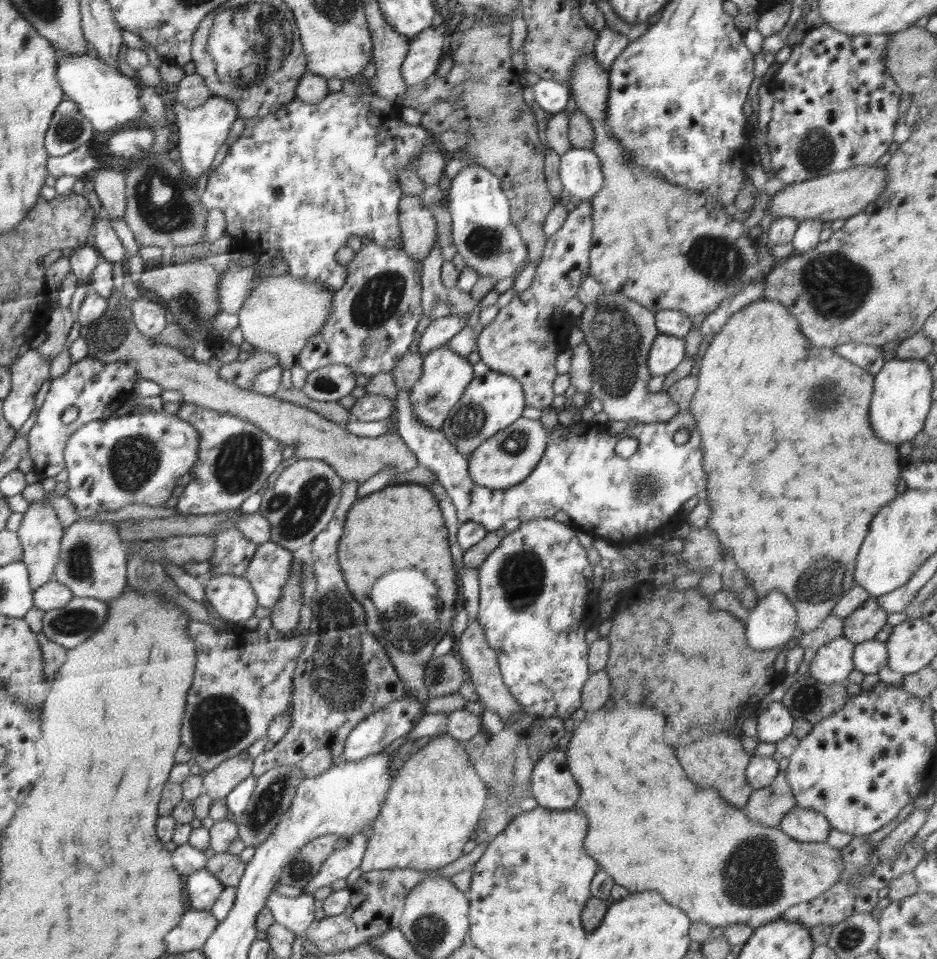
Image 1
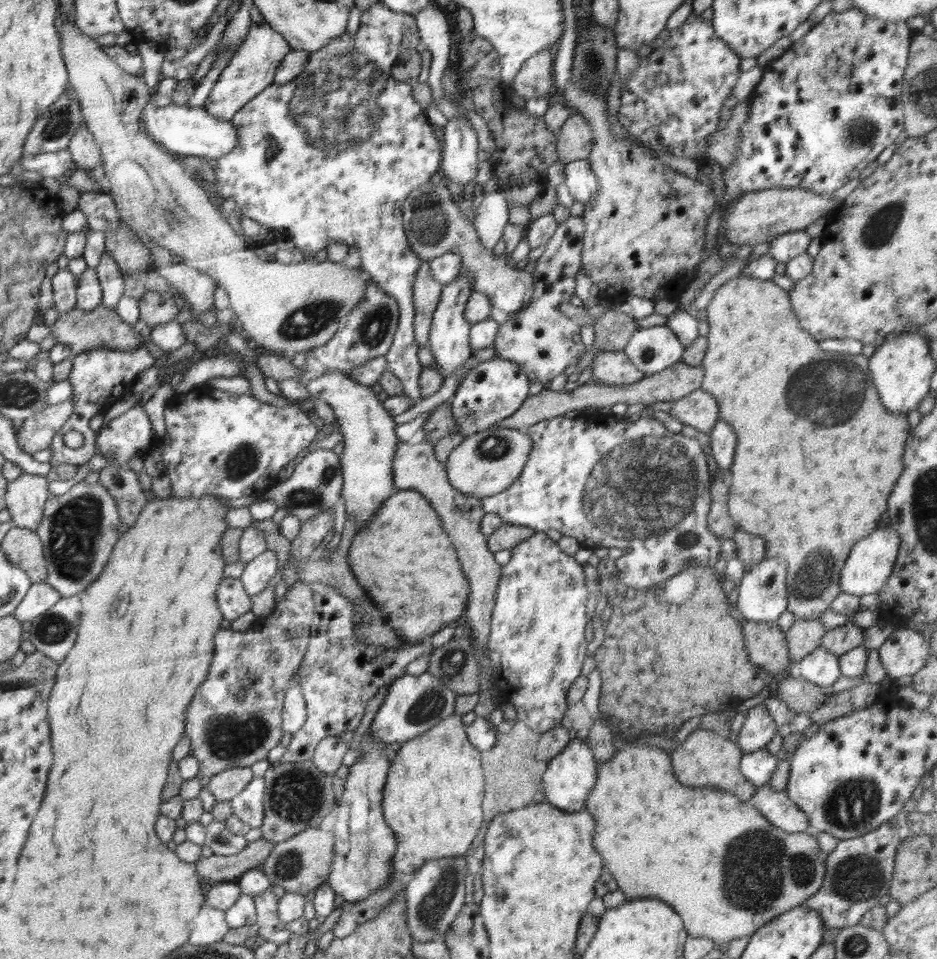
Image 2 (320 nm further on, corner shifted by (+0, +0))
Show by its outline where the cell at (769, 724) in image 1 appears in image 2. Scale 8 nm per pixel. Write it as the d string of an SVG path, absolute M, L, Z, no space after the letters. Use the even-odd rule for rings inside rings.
M760 703L749 704L748 715L742 730L738 732L738 747L743 753L755 752L765 747L778 734L774 719L768 713L766 707Z

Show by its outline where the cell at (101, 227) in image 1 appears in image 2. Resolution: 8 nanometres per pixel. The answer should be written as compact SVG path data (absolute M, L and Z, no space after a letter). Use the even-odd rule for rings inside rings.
M104 254L95 272L97 277L101 278L102 304L106 308L114 309L120 302L125 289L126 276L121 272L121 266L110 255Z

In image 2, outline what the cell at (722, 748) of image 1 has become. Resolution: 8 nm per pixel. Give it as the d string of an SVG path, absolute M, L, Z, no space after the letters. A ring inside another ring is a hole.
M700 728L692 732L676 748L676 752L670 754L670 758L676 780L680 784L690 787L714 787L737 796L741 801L748 801L757 791L757 786L752 784L739 769L742 755L743 752L738 744L718 736L712 730Z

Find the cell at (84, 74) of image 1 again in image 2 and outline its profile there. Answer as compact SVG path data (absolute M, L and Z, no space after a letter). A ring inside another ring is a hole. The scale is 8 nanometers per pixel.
M151 98L146 103L140 121L143 130L171 154L196 155L218 159L228 154L237 145L237 132L232 121L215 119L214 116L205 111L203 106L188 107L187 104L170 103L164 107L156 107L153 98Z

